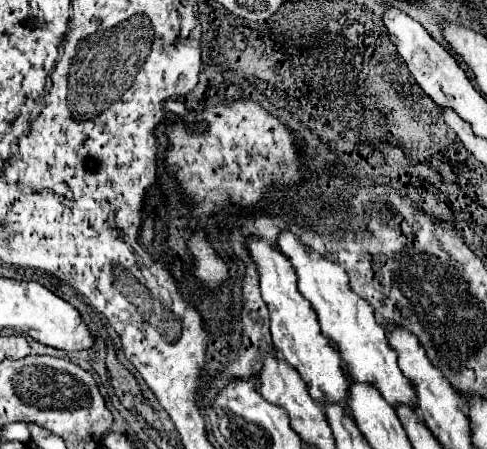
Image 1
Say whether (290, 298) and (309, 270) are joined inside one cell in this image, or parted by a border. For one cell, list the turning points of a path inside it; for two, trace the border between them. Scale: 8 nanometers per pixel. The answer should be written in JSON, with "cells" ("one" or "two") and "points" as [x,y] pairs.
{"cells":"two","points":[[279,249],[289,258],[290,263],[293,265],[297,275],[299,292],[311,303],[313,310],[316,312],[321,332],[328,338]]}

